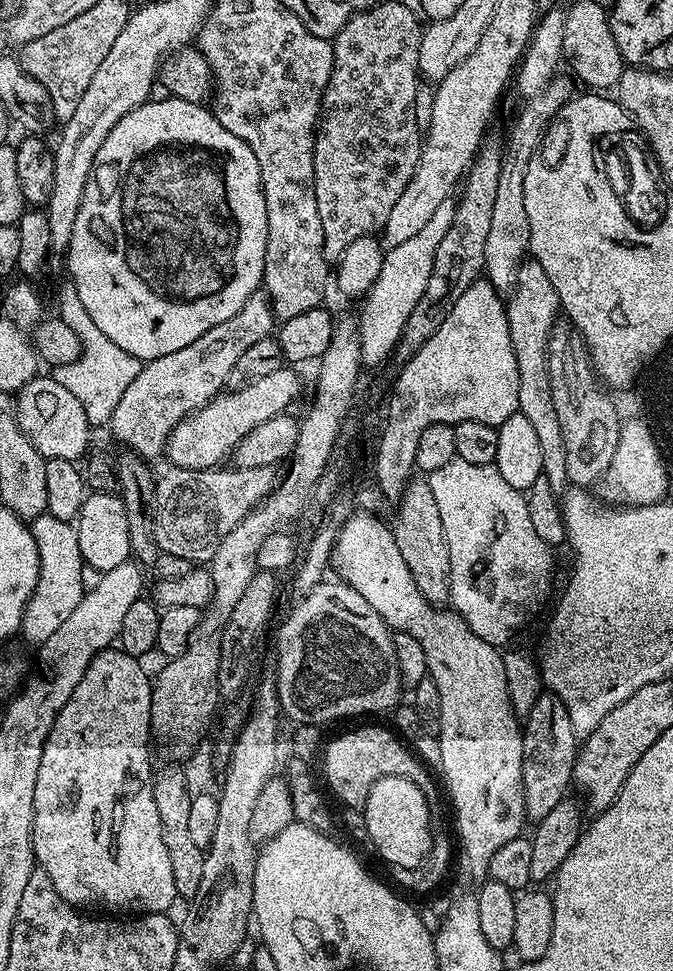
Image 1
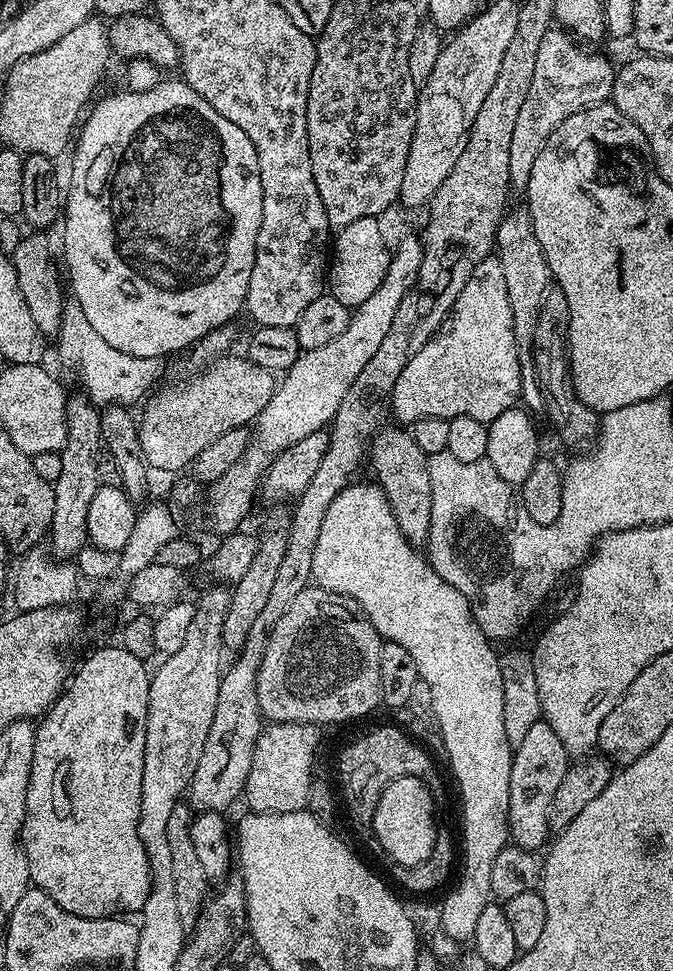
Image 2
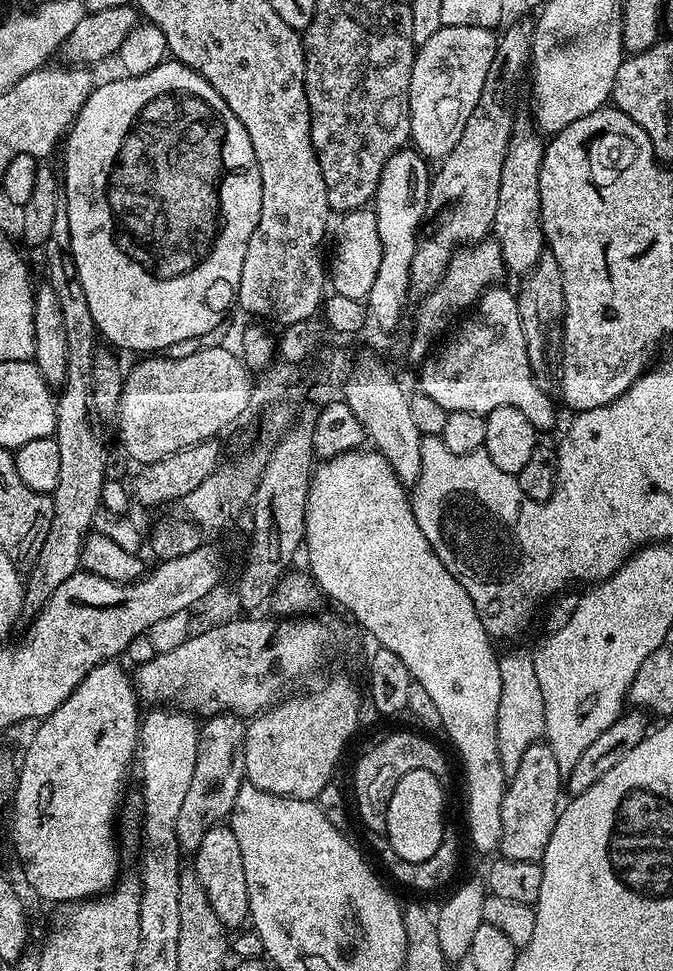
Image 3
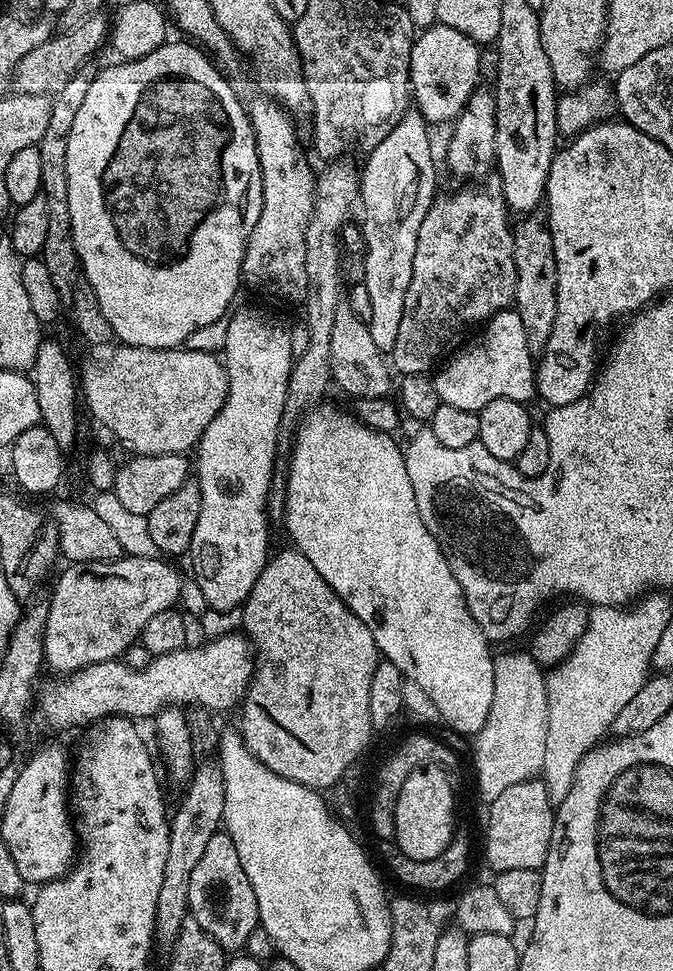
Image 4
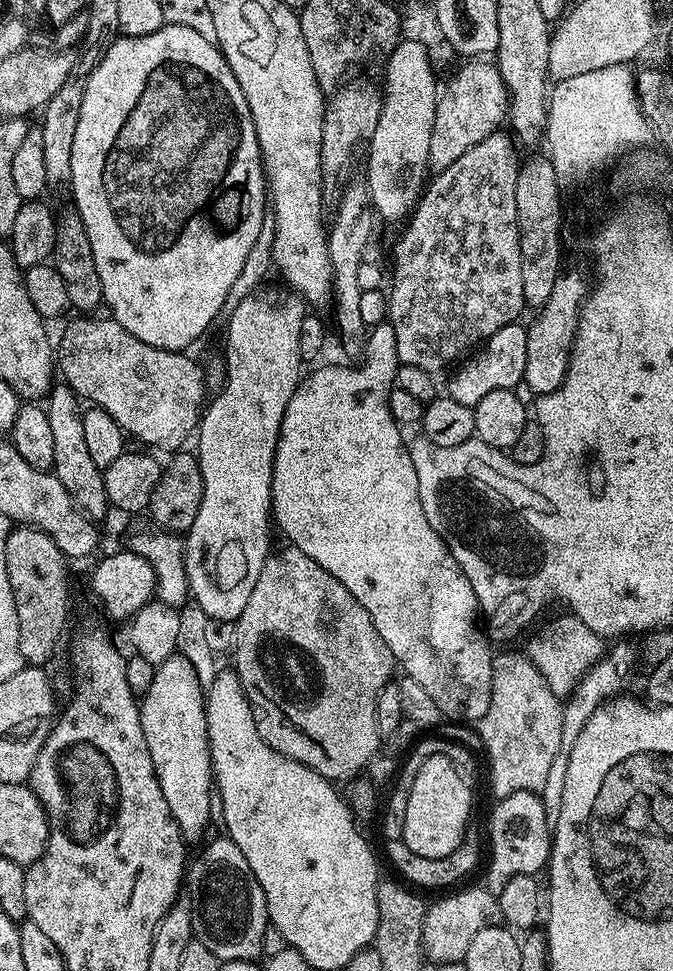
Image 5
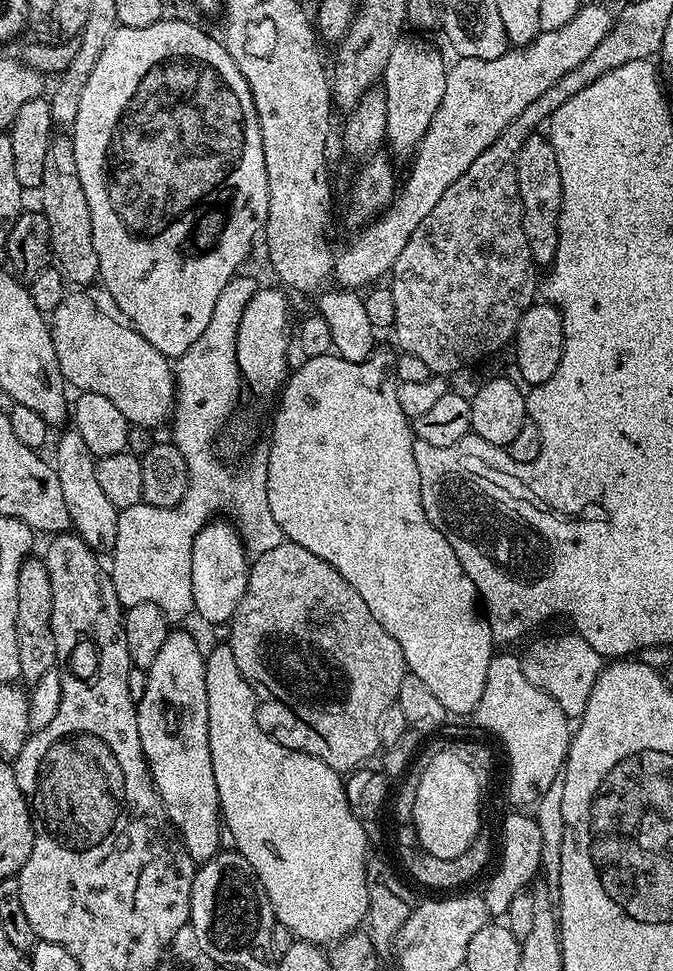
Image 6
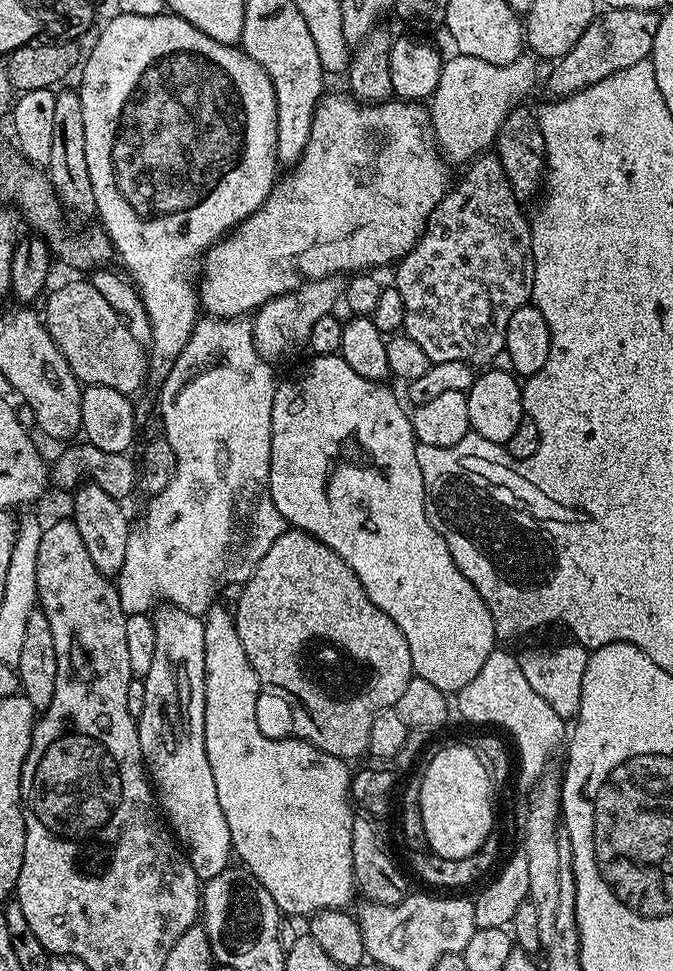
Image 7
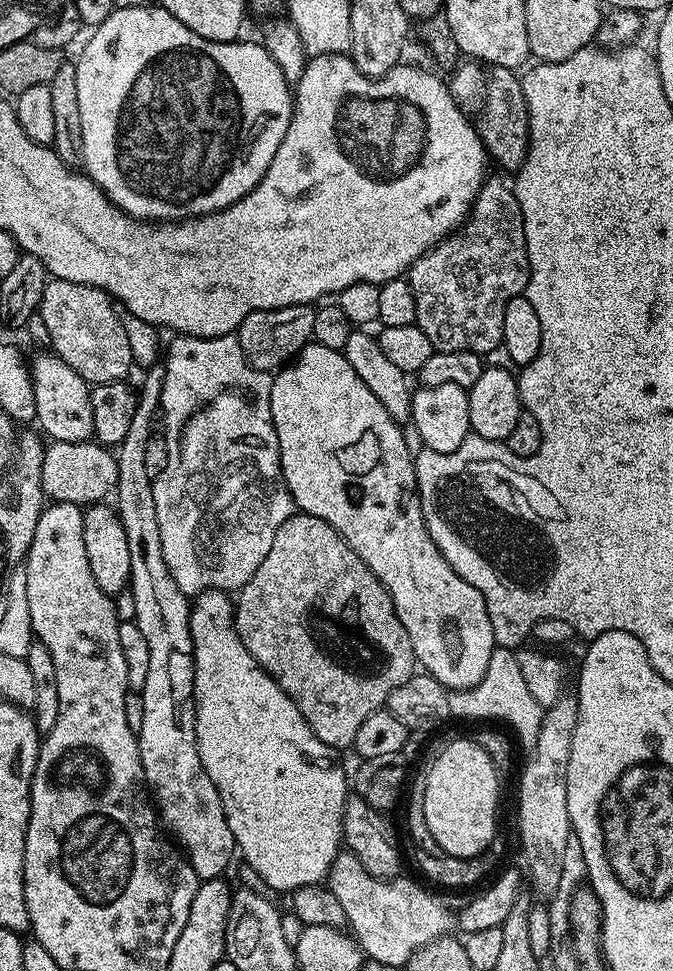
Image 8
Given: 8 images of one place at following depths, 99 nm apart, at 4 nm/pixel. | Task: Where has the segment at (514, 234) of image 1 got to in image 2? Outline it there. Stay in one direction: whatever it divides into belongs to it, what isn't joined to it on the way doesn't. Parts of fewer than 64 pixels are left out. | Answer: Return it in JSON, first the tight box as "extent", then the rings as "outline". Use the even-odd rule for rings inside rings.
{"extent":[509,30,614,189],"outline":[[[553,30],[542,38],[538,46],[538,59],[534,65],[534,78],[530,81],[530,94],[526,94],[526,102],[522,102],[522,110],[518,110],[518,119],[514,122],[514,135],[510,141],[510,178],[509,185],[513,189],[527,189],[530,182],[530,170],[534,170],[534,158],[542,150],[544,143],[554,134],[554,130],[570,114],[578,114],[596,104],[603,104],[612,95],[612,81],[614,79],[614,64],[596,52],[583,52],[581,45],[567,31]]]}

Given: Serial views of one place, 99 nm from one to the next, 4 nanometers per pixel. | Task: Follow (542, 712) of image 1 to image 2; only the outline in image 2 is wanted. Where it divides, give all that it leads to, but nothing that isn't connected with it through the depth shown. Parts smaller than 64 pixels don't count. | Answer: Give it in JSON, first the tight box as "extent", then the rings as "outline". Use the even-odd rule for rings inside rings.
{"extent":[508,718,570,850],"outline":[[[543,718],[534,722],[526,738],[514,746],[510,770],[508,835],[515,847],[540,850],[540,847],[543,849],[549,843],[550,802],[554,799],[562,778],[566,778],[569,767],[570,757],[564,745],[564,737],[554,734],[552,727]]]}

